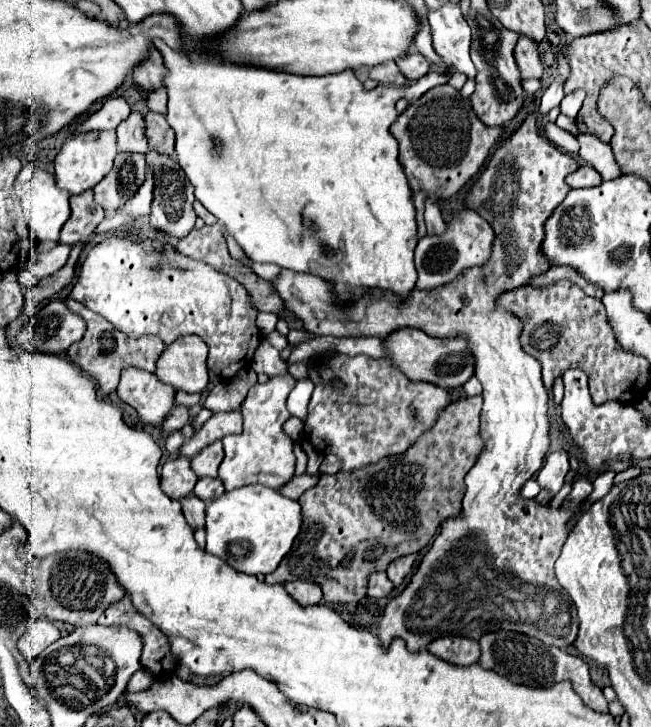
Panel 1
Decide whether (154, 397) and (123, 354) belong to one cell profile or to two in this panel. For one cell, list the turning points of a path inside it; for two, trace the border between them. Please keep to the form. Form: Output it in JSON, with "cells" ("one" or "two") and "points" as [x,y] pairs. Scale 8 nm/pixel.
{"cells":"two","points":[[116,392],[118,381],[120,381],[120,373],[129,366],[140,368],[141,370],[146,370],[150,373],[155,373]]}

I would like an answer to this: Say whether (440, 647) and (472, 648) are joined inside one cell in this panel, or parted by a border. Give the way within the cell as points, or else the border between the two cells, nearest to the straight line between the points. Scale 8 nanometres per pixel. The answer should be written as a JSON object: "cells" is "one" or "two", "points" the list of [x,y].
{"cells":"one","points":[[472,657]]}

